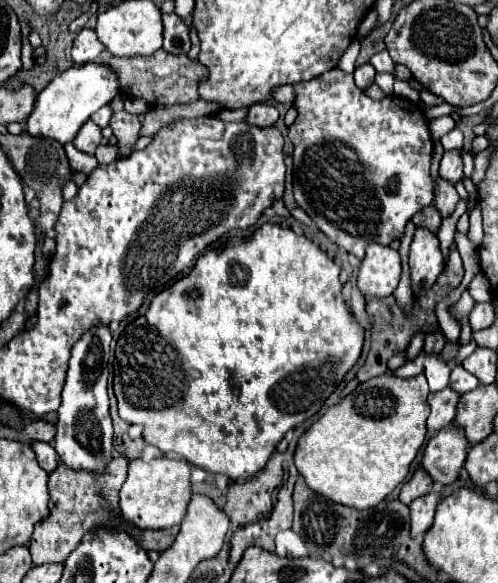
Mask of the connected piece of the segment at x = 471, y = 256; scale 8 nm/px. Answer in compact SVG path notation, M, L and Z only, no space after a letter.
M455 234L455 244L457 244L457 250L463 258L463 264L465 264L465 278L463 278L463 286L467 288L467 284L475 278L475 274L481 272L479 268L479 252L477 252L477 246L463 234Z

